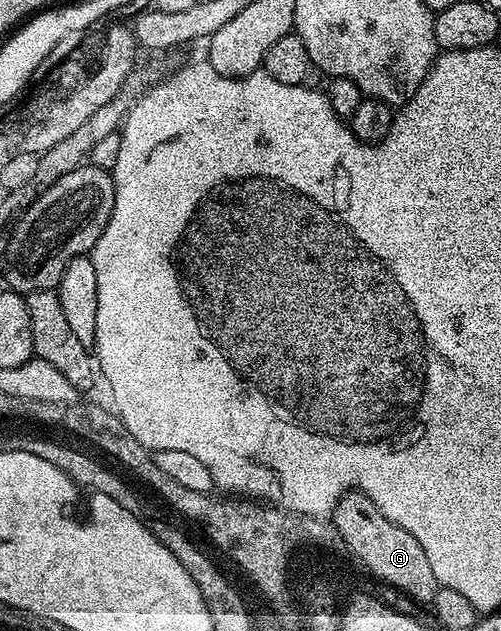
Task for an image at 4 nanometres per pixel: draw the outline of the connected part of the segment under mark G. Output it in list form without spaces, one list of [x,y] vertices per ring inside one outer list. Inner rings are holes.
[[[349,494],[337,504],[332,511],[331,521],[344,540],[344,548],[352,551],[352,556],[373,576],[392,588],[397,588],[404,596],[424,606],[431,605],[439,590],[440,583],[434,578],[434,566],[430,566],[430,558],[426,558],[426,550],[418,543],[418,538],[402,526],[390,522],[363,494]]]

